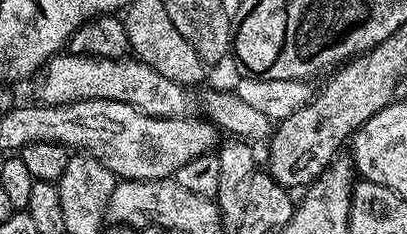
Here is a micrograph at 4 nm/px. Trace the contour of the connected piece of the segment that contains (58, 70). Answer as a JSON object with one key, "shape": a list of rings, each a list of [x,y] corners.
{"shape":[[[60,52],[51,58],[41,71],[39,94],[49,106],[63,106],[66,102],[81,100],[117,100],[130,106],[138,106],[154,118],[181,118],[188,113],[191,98],[184,87],[169,76],[161,76],[149,64],[134,56],[126,58],[92,58],[82,54]]]}

